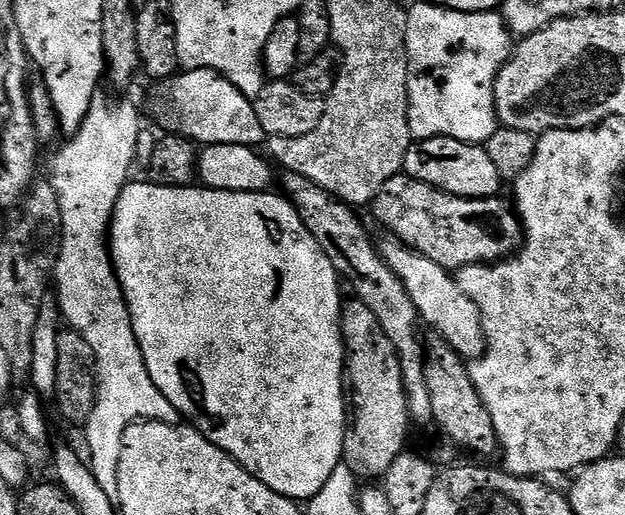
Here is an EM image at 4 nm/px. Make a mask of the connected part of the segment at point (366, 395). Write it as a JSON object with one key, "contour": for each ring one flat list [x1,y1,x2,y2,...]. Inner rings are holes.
{"contour":[[345,297,341,301,341,336,345,338,345,406,347,408,347,418,345,420,345,432,343,434,343,463,348,467,348,469,356,476,356,478,362,479,373,479,369,481,375,481,375,478,384,478,386,472,389,471,391,465,395,465,395,457,406,454,407,447,405,447,405,442,409,439,409,427,411,428,411,420,409,418,409,402,407,401,407,393,405,392,405,386,403,385,403,369,399,365,399,353,395,349,394,343,391,341,391,337,387,337,387,333,383,333,383,325,379,325,379,317,375,317,375,313,371,313,371,309,367,309,367,305,363,305,363,301,356,297]]}

